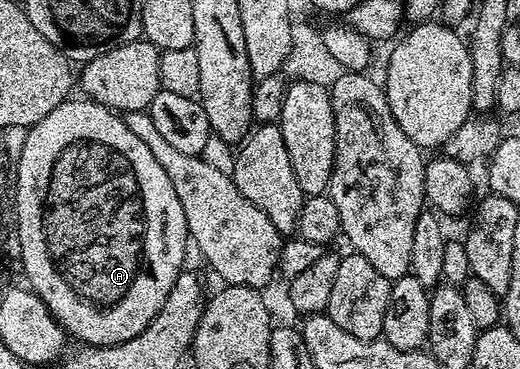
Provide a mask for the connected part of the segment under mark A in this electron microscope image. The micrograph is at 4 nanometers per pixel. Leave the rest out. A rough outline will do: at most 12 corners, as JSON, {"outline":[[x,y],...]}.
{"outline":[[119,113],[27,127],[27,285],[86,346],[134,340],[190,250]]}

